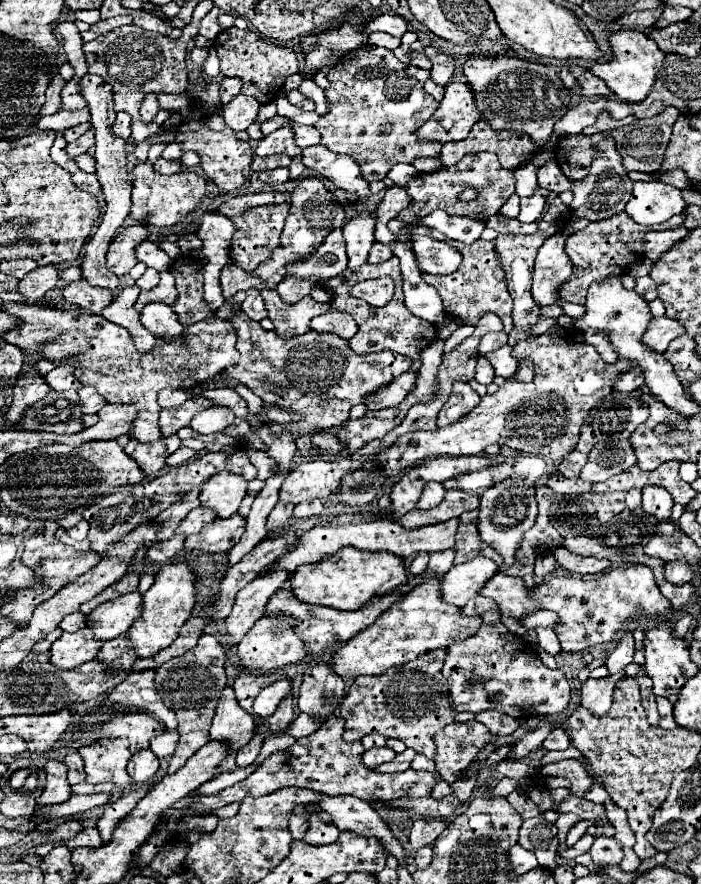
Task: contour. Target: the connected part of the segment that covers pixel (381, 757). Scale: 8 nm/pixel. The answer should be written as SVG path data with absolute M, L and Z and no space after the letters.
M371 747L365 751L363 755L363 763L367 767L377 767L381 763L387 763L387 761L393 761L395 757L395 751L389 749L389 747Z

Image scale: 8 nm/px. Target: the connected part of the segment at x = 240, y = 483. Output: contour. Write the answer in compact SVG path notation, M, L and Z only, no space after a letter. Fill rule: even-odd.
M231 471L217 473L207 483L203 483L201 505L217 511L217 517L231 517L247 493L247 481Z

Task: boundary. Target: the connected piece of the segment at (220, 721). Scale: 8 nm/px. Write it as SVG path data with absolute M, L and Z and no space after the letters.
M225 687L221 697L219 697L219 705L217 705L217 713L213 717L213 725L211 725L211 739L217 741L229 741L231 743L231 753L225 757L225 761L221 763L221 771L233 771L235 765L235 753L247 745L247 741L255 735L255 725L253 725L253 715L243 711L237 703L235 691L233 687Z

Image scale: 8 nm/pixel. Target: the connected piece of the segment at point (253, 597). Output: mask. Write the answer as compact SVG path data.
M267 569L255 581L251 581L245 589L237 593L237 601L233 605L231 615L227 617L227 633L235 643L243 639L243 635L255 625L259 617L265 615L265 605L271 595L281 589L281 585L289 579L289 573L283 569Z

